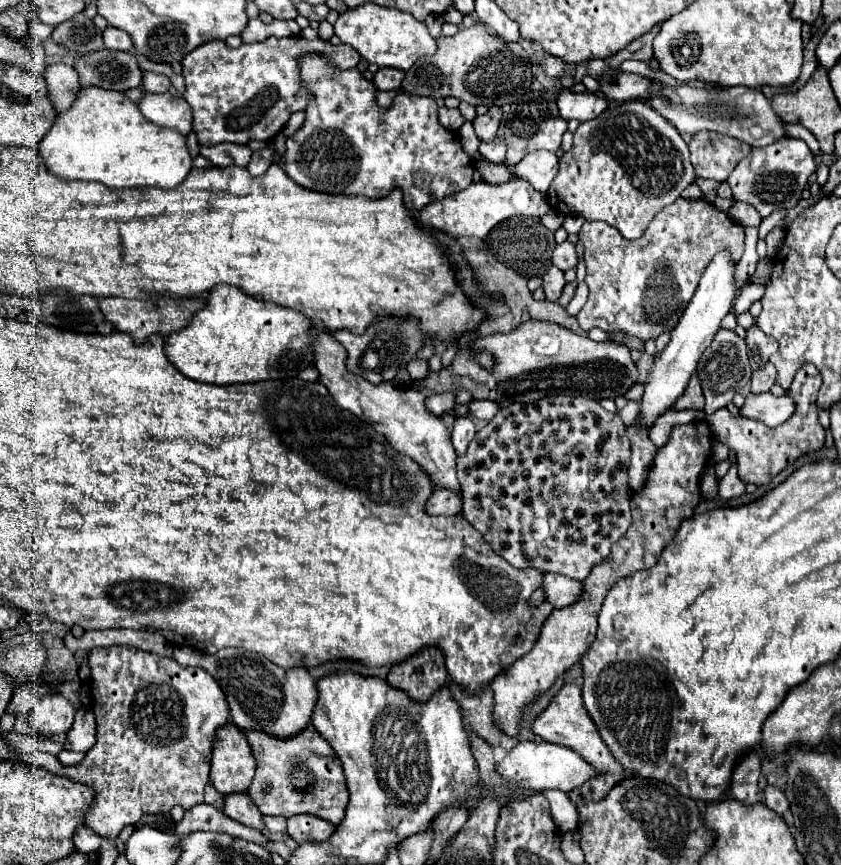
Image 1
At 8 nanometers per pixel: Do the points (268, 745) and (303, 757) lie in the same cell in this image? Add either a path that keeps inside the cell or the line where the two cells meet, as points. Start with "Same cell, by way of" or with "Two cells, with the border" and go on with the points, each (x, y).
Same cell, by way of (285, 749)

